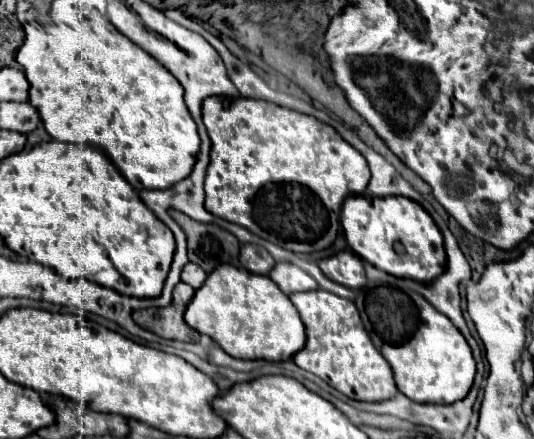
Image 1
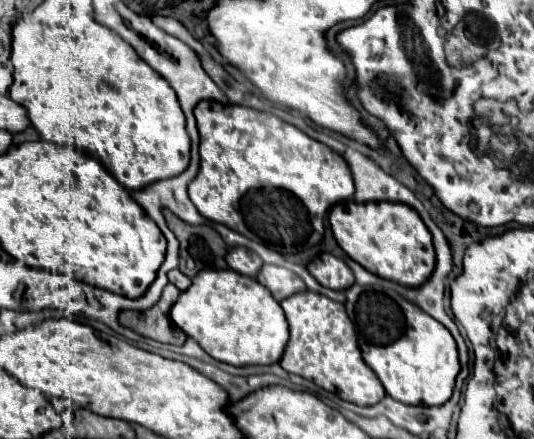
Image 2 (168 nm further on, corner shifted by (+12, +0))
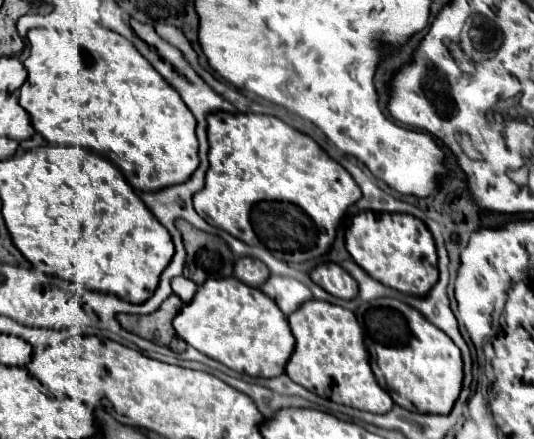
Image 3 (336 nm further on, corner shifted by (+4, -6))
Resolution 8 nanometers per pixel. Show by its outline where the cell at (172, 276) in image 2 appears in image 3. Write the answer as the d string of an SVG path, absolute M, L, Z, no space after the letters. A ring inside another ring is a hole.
M178 276L178 278L172 280L172 290L174 290L174 294L178 294L184 302L190 302L190 300L194 298L196 288L198 288L198 286L196 286L192 280L184 278L184 276Z

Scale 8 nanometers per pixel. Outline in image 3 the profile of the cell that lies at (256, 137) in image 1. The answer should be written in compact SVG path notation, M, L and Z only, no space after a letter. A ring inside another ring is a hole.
M212 112L206 116L208 120L208 142L210 142L210 150L208 150L208 158L210 158L210 168L206 172L206 186L194 194L194 208L196 212L212 226L218 226L226 232L230 232L232 236L240 238L242 242L250 244L250 246L258 246L264 244L268 246L270 250L280 250L280 252L304 252L304 256L298 256L296 262L306 262L306 260L312 260L312 258L318 258L322 254L326 254L336 238L336 230L338 230L338 224L342 220L342 216L346 214L346 210L356 204L360 200L360 188L356 186L356 182L352 182L352 176L336 162L332 160L310 136L290 128L288 124L284 124L282 120L274 118L274 116L266 116L266 114L252 114L252 112L246 112L246 114L228 114L228 112Z

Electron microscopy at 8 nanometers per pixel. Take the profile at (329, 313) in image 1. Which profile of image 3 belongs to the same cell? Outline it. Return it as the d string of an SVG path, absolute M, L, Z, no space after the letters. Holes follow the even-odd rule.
M308 300L296 312L288 316L296 348L286 364L286 374L300 386L330 398L338 404L346 404L372 414L388 412L394 402L384 388L378 386L364 348L364 333L356 322L354 312L334 306L322 300Z

